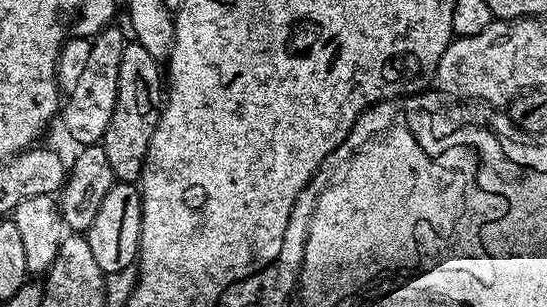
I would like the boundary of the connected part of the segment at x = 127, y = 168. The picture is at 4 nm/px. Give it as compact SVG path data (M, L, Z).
M128 42L121 54L121 70L117 78L117 106L113 106L113 118L109 118L109 126L102 138L103 149L109 158L109 166L113 169L116 181L120 184L135 184L143 175L145 154L149 150L149 142L153 138L153 130L157 130L159 114L165 103L165 76L161 71L160 61L136 42Z

